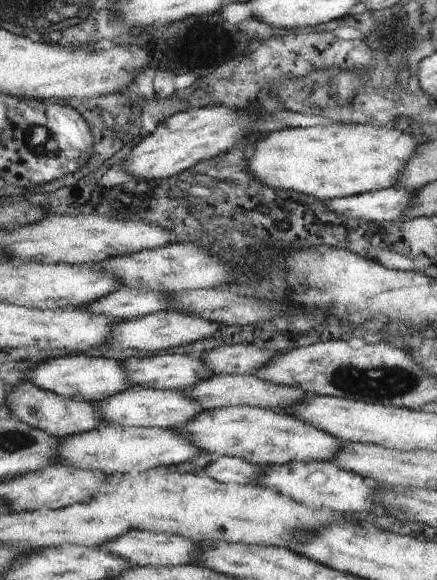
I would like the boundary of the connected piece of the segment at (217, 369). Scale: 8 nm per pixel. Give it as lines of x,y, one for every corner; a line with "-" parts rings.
254,344
224,345
202,352
198,358
216,374
254,375
257,368
267,365
278,351
261,350

